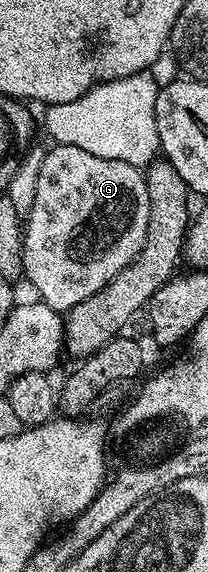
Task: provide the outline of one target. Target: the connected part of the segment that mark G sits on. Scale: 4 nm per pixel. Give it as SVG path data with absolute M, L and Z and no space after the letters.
M55 144L37 164L37 190L32 209L26 214L23 233L23 276L35 287L42 303L60 314L100 292L121 270L139 256L147 240L149 190L144 173L129 162L97 158L77 146Z

